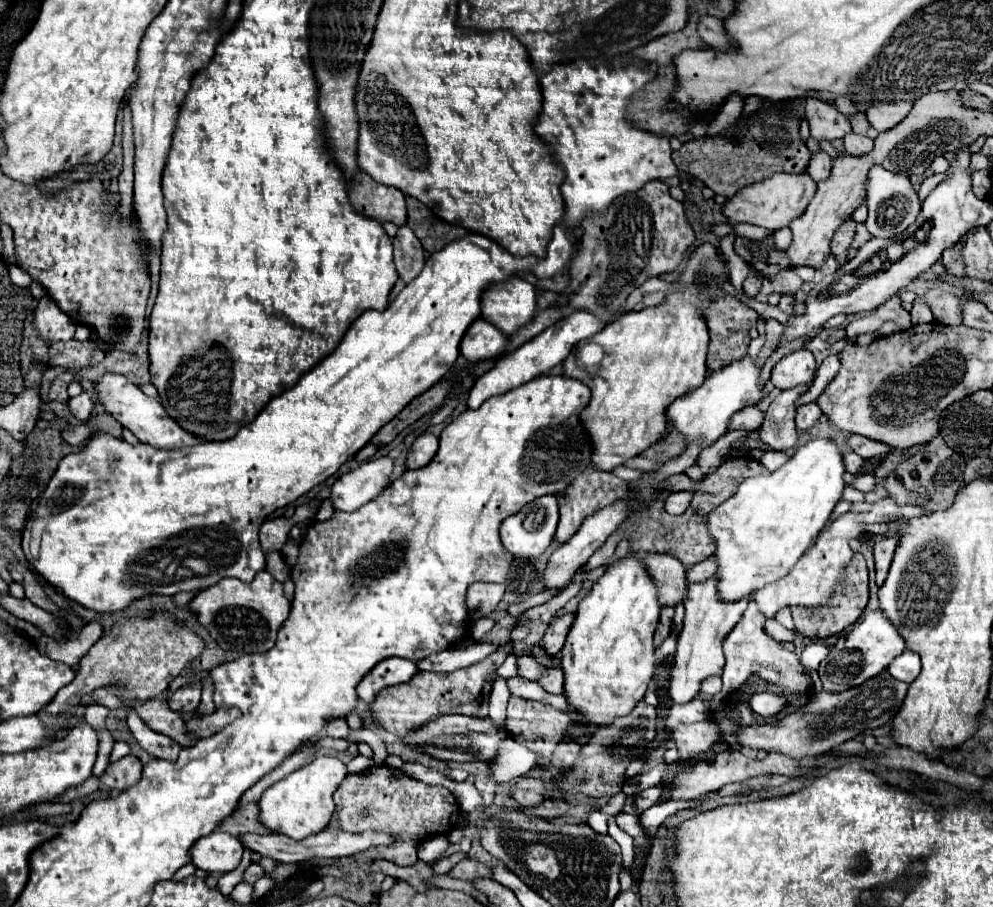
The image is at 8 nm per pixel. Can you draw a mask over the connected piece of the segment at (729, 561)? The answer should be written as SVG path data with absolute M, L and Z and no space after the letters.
M812 439L802 445L788 463L784 463L772 475L756 475L748 477L728 501L720 503L712 513L708 513L708 533L714 539L714 561L716 561L716 589L720 601L740 601L762 585L774 583L782 579L796 563L798 557L814 543L822 527L826 525L834 505L840 501L842 491L846 487L844 479L842 453L830 439Z

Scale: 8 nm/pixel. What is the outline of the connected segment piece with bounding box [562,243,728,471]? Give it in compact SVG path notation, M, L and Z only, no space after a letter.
M708 243L700 245L688 257L678 281L684 287L682 291L668 293L664 305L628 311L590 339L604 347L600 365L584 367L576 357L578 349L566 357L562 375L582 381L592 391L590 405L582 413L582 425L586 425L586 433L590 433L594 445L592 467L612 471L662 441L670 429L666 425L666 405L674 397L690 393L690 389L706 379L708 327L702 309L722 295L720 285L726 273L728 269L720 251Z

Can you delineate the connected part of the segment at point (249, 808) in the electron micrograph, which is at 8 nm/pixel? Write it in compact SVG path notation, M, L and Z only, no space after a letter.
M248 803L244 807L234 809L234 813L230 817L226 817L226 821L222 821L222 825L218 825L218 829L228 831L230 835L240 835L240 833L266 835L266 833L270 833L258 821L258 805L256 803Z

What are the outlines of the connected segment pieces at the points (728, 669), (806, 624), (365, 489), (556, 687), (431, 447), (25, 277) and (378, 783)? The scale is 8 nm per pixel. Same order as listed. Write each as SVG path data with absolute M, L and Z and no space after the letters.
M750 599L746 613L742 615L738 625L728 633L728 637L724 641L724 655L726 655L726 667L724 667L724 673L722 673L724 687L722 687L720 693L716 694L714 701L710 703L710 709L724 709L726 706L724 702L728 695L744 684L750 675L758 675L768 685L774 685L776 691L782 693L782 695L800 695L800 693L804 693L812 687L814 687L814 691L822 689L818 673L806 669L798 661L798 655L794 651L788 651L780 643L776 643L764 631L764 623L766 623L766 617L760 613L756 601Z
M854 553L854 557L850 559L850 565L846 565L846 573L842 575L842 589L836 589L834 597L830 599L832 607L822 607L822 609L794 607L792 609L796 631L798 631L798 635L810 637L810 639L816 639L816 637L824 639L824 637L838 635L860 619L866 603L868 603L868 569L866 569L866 561L864 561L862 553Z
M378 457L362 463L346 475L340 475L330 491L330 503L334 511L350 513L378 497L384 491L392 469L394 461L390 457Z
M552 667L552 669L548 669L542 677L538 677L536 683L540 683L540 687L542 687L546 693L558 695L558 693L562 693L562 689L564 689L564 673L562 673L560 667Z
M422 433L410 447L406 455L406 471L422 469L428 465L428 461L436 455L438 451L438 439L432 433Z
M8 265L8 273L10 273L10 279L12 279L16 285L20 285L20 287L30 287L32 279L30 279L30 275L24 273L20 267Z
M374 765L362 773L348 775L342 781L342 787L334 791L334 801L338 807L338 819L340 819L342 829L350 833L360 833L366 829L384 829L384 831L394 831L400 835L400 841L396 841L394 845L368 849L364 853L350 857L360 863L386 859L402 867L412 865L418 861L416 849L420 841L424 837L434 837L436 833L438 835L448 833L452 829L452 815L454 815L454 825L460 817L458 803L456 799L452 799L452 793L446 787L426 785L386 765Z

